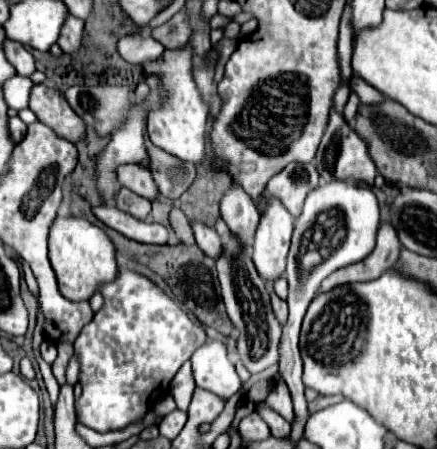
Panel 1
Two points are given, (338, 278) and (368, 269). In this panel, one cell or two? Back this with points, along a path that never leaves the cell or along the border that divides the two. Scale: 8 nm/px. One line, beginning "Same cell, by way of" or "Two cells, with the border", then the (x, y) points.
Same cell, by way of (354, 274)

